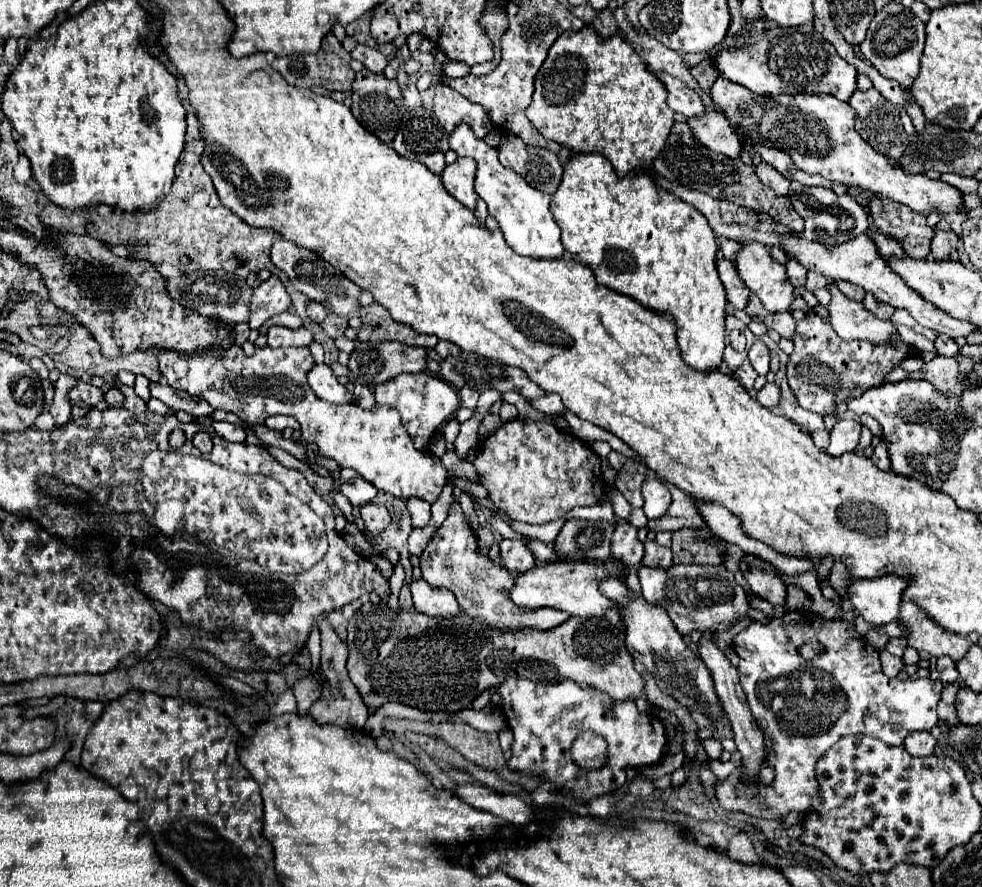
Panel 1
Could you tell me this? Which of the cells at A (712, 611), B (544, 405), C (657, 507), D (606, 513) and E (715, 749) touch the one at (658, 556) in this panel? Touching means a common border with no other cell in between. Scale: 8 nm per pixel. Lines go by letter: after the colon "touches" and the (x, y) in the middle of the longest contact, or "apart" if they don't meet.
A: touches (656, 568)
B: apart
C: apart
D: apart
E: apart

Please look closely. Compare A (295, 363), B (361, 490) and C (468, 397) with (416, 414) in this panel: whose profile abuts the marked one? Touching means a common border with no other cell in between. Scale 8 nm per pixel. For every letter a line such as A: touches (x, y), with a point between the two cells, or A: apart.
A: touches (402, 426)
B: apart
C: touches (458, 397)

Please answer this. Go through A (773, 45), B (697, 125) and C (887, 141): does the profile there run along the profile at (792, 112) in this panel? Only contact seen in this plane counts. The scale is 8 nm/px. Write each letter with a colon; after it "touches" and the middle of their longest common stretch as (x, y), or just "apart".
A: touches (783, 92)
B: touches (733, 128)
C: touches (866, 140)

